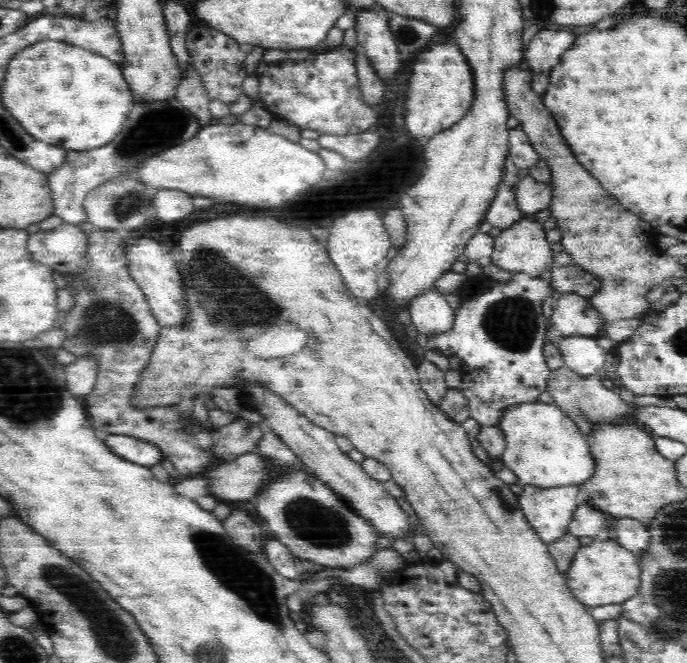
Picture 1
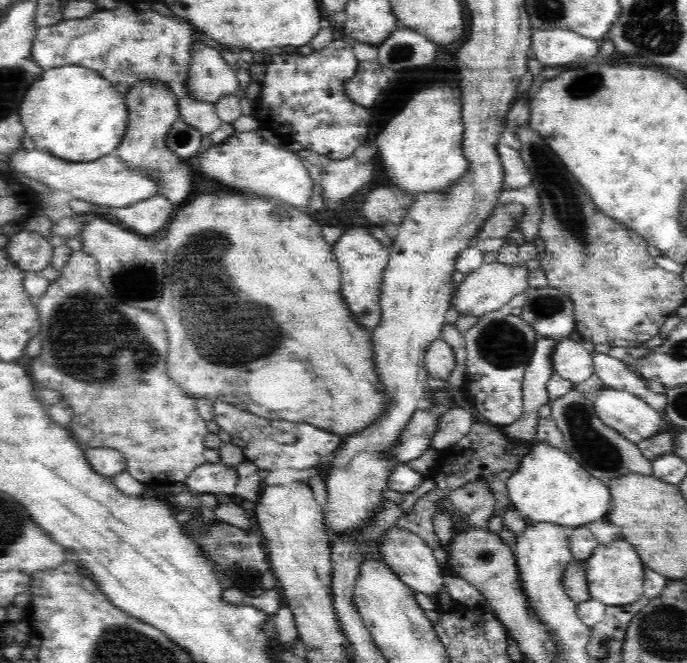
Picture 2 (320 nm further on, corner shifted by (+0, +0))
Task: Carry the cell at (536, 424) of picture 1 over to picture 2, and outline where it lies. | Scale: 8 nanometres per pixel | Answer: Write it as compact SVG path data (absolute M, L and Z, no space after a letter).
M546 441L530 445L507 482L512 506L526 519L554 521L570 529L605 520L611 492L607 483L594 478L567 451Z

